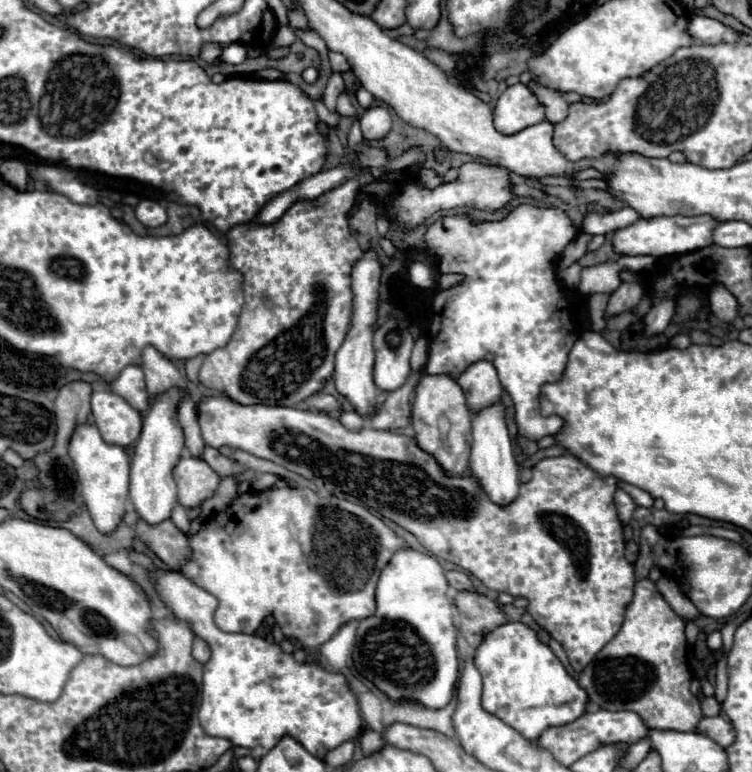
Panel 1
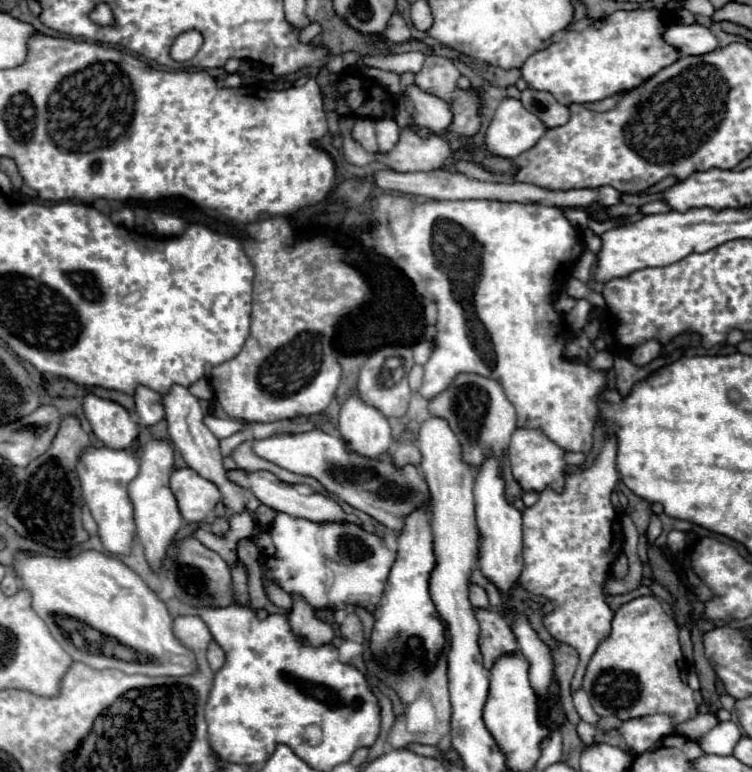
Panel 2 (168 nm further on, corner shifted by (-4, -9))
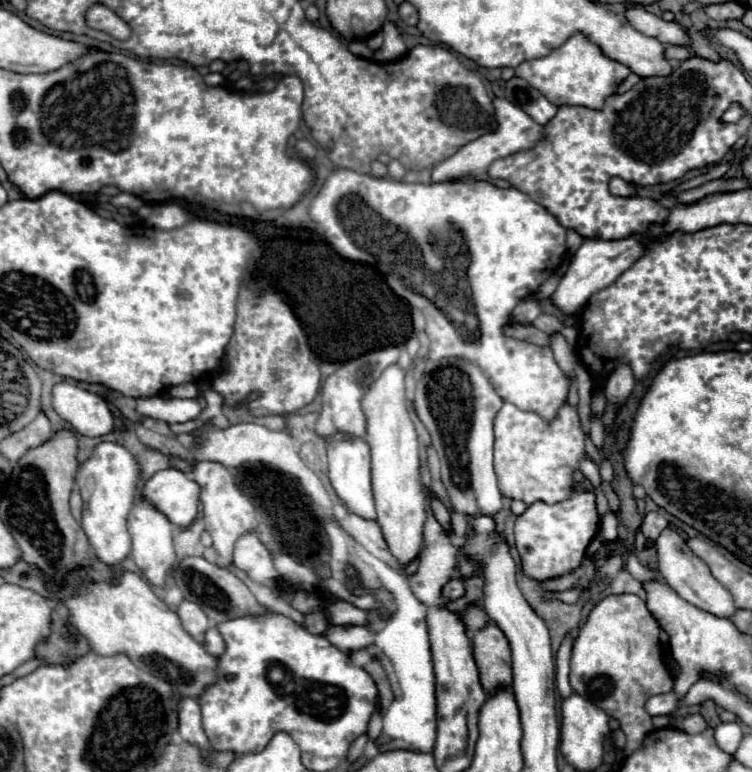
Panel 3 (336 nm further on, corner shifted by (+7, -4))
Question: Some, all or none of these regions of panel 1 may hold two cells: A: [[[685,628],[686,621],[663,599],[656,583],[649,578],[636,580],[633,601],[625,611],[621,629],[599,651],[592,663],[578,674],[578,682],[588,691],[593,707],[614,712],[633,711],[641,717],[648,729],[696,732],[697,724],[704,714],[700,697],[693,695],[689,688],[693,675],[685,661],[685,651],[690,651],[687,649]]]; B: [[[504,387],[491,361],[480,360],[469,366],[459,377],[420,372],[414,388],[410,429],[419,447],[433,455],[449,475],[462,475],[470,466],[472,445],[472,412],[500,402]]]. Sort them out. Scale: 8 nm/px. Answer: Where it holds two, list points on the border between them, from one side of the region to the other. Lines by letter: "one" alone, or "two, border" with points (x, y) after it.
A: one
B: two, border (456, 378), (456, 382), (464, 393), (466, 403), (472, 411)

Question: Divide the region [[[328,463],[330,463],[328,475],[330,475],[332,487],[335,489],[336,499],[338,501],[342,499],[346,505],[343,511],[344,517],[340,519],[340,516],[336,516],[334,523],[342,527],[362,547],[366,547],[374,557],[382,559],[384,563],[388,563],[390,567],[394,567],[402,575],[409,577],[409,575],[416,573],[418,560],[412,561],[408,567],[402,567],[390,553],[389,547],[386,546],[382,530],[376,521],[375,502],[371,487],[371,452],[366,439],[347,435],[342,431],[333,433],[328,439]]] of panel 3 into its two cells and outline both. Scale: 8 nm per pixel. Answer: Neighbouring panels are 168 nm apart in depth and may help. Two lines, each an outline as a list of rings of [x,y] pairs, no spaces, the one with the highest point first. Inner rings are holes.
[[[342,431],[333,433],[328,439],[328,475],[335,489],[336,499],[344,501],[344,509],[350,514],[376,520],[375,502],[371,487],[371,452],[364,437],[347,435]]]
[[[346,510],[343,511],[344,517],[336,516],[334,523],[337,523],[352,539],[360,543],[362,547],[366,547],[374,557],[382,559],[384,563],[388,563],[390,567],[394,567],[396,571],[400,571],[402,575],[409,577],[416,573],[418,568],[418,560],[412,561],[408,567],[402,567],[398,560],[392,556],[389,547],[382,535],[380,525],[376,520],[365,519],[355,514],[350,514]]]

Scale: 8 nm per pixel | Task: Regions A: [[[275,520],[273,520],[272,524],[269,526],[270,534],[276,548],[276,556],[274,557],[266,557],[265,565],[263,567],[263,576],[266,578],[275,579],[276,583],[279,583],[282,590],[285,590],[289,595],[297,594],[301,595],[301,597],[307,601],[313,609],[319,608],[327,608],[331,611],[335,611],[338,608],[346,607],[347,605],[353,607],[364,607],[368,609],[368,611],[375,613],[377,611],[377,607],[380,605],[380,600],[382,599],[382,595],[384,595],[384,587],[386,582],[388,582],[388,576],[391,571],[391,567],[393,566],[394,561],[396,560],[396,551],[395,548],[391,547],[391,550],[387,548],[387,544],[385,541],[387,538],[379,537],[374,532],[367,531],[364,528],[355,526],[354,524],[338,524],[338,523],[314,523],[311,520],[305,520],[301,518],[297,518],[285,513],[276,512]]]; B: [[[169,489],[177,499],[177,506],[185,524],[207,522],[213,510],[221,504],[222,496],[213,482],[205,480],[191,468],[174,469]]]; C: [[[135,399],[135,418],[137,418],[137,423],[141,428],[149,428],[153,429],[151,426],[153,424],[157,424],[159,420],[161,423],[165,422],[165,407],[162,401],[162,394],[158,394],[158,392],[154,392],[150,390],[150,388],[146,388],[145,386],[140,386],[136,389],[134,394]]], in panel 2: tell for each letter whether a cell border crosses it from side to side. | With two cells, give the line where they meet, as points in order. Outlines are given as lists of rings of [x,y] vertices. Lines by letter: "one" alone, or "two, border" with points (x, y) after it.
A: one
B: one
C: one

